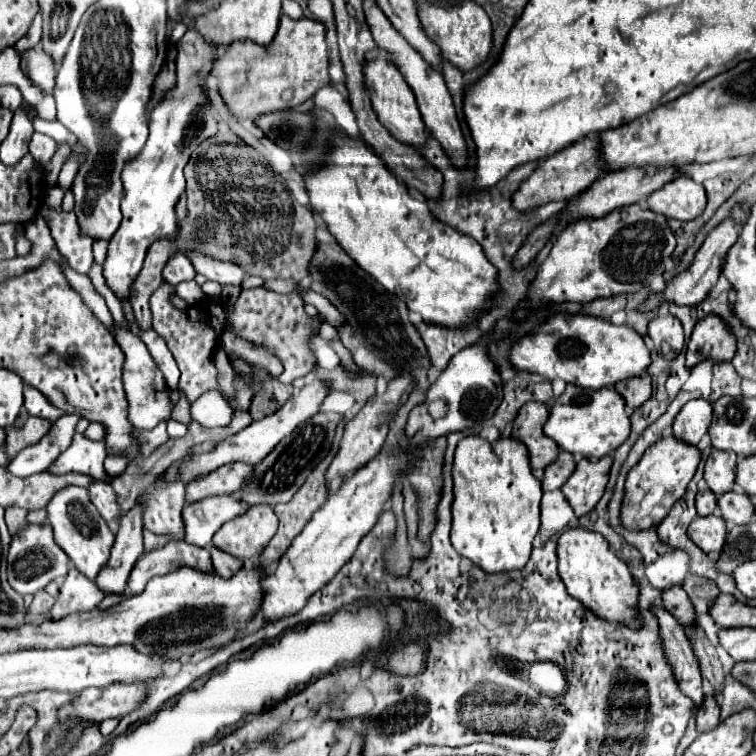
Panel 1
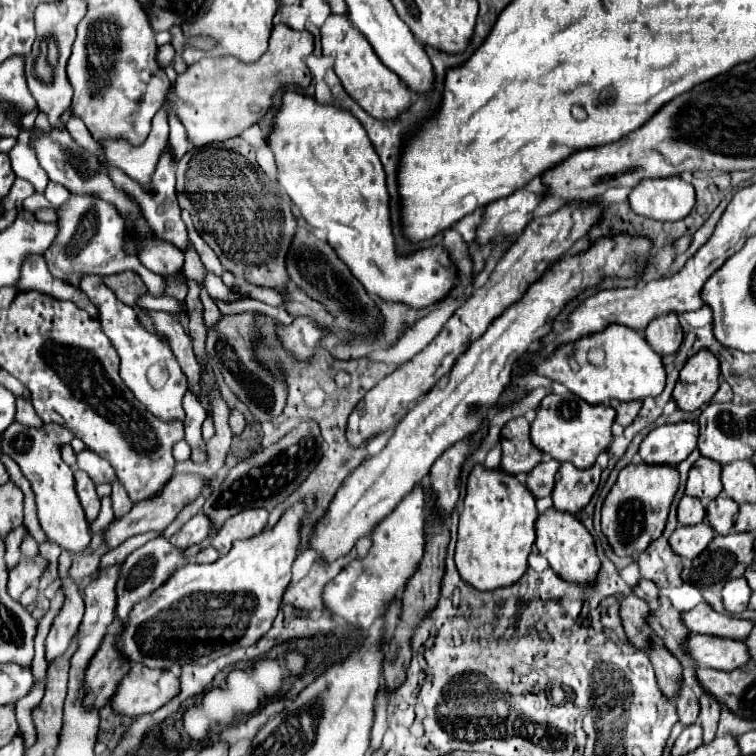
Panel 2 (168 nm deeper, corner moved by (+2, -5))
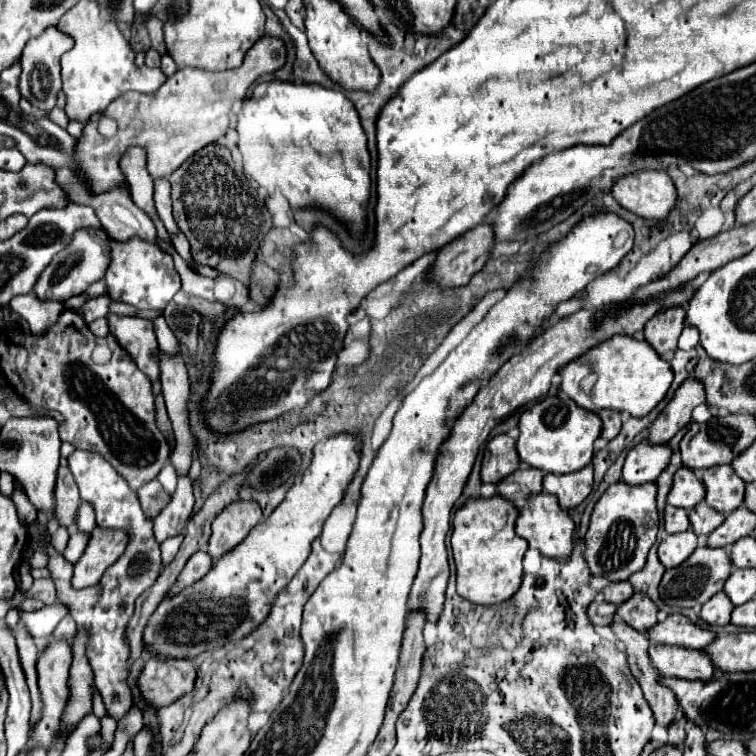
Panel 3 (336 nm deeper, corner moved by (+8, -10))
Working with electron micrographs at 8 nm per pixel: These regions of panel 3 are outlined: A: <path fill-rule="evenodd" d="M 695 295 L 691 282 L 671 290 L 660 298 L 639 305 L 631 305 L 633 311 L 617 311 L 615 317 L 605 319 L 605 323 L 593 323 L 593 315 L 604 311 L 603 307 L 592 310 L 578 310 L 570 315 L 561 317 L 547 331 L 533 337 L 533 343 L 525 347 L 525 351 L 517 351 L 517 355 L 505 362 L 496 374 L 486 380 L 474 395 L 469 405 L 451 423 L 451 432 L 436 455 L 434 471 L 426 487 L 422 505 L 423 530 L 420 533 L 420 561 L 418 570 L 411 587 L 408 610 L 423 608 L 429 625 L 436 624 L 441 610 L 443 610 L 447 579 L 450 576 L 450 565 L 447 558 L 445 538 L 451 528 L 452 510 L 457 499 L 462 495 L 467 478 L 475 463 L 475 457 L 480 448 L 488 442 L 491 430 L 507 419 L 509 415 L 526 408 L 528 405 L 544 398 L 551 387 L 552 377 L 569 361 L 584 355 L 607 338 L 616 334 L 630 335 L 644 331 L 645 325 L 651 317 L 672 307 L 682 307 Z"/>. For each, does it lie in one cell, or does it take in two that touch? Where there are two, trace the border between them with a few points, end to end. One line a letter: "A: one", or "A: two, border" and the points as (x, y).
A: one

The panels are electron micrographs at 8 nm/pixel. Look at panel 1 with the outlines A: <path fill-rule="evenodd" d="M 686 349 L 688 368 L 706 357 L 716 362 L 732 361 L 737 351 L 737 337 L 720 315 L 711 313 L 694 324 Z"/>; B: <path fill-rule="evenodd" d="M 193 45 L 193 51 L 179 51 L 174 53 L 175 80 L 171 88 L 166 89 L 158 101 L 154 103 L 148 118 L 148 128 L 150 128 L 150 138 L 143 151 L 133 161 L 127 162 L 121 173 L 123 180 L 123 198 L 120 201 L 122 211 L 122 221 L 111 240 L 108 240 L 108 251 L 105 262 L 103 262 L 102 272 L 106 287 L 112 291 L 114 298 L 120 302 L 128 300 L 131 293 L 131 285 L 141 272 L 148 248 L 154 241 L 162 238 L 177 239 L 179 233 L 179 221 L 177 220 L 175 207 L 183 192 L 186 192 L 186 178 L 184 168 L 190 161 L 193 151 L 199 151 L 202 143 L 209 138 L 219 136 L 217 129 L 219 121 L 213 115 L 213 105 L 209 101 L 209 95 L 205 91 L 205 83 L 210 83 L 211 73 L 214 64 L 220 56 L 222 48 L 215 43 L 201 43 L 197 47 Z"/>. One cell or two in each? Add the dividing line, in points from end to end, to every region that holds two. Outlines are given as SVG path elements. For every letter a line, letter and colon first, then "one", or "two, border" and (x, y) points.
A: one
B: one

